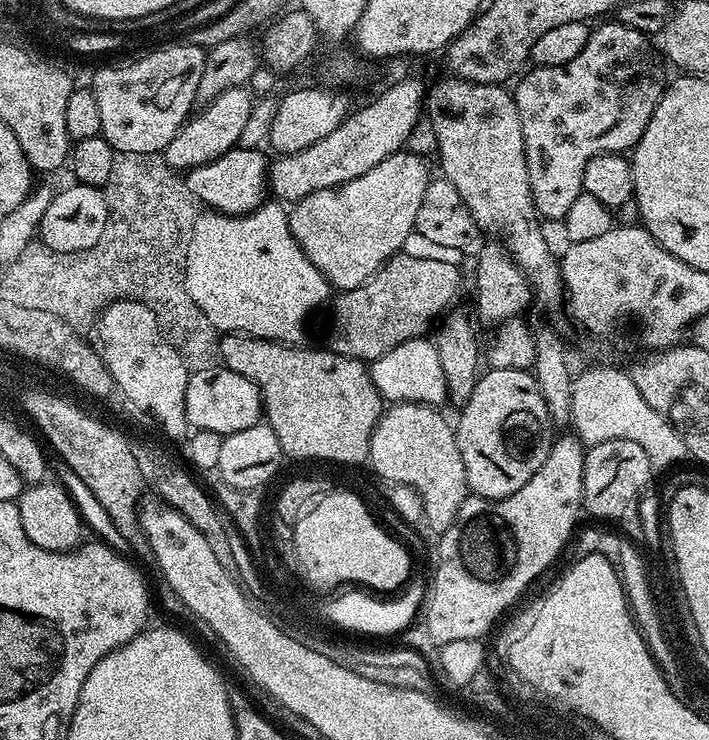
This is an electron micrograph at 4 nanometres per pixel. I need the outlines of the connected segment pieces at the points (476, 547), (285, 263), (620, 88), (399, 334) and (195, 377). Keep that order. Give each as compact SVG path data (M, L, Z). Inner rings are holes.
M575 435L553 439L546 462L538 466L534 478L530 478L522 490L514 490L514 494L501 500L488 500L485 496L472 494L462 502L452 525L439 533L440 545L434 548L434 555L441 563L440 572L430 577L423 600L422 622L430 630L433 645L485 637L485 629L505 615L503 612L523 594L524 587L555 562L564 543L573 539L572 527L576 519L582 516L585 451L585 445Z
M270 200L246 215L225 216L224 213L216 213L211 210L204 210L197 214L184 250L184 289L190 295L191 301L206 314L206 318L210 320L218 332L224 334L245 334L258 337L261 340L298 346L305 341L303 340L306 334L305 321L308 316L324 302L326 304L329 301L332 294L331 284L318 268L306 258L305 252L298 246L297 240L293 238L292 231L289 228L287 211L285 209L282 210L282 208L283 205L281 203Z
M611 23L601 28L593 27L588 33L586 46L582 46L582 50L575 58L570 58L566 66L529 67L529 72L525 71L514 87L518 118L522 122L522 142L526 150L532 200L536 203L537 213L545 221L560 222L568 215L570 206L574 206L574 198L584 191L584 175L590 158L607 152L624 154L635 148L665 90L665 65L653 41L651 44L648 41L651 39L645 33L630 26Z
M403 254L390 257L365 284L349 292L340 292L331 301L332 321L328 324L327 347L340 356L371 362L382 358L386 350L394 350L394 346L402 342L421 339L427 333L424 331L428 327L429 331L459 298L460 270L457 265L437 262L434 258L410 258Z
M200 366L188 377L184 409L189 429L225 437L261 423L264 404L258 386L250 378L242 378L242 374L223 366Z

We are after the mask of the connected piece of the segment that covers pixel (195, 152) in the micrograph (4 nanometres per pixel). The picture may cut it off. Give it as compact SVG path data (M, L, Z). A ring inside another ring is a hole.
M244 86L226 90L185 120L180 132L174 134L172 141L163 150L164 158L171 169L197 168L206 162L214 162L222 154L239 145L240 135L246 127L246 118L250 118L254 103L254 96L251 96L248 90Z

